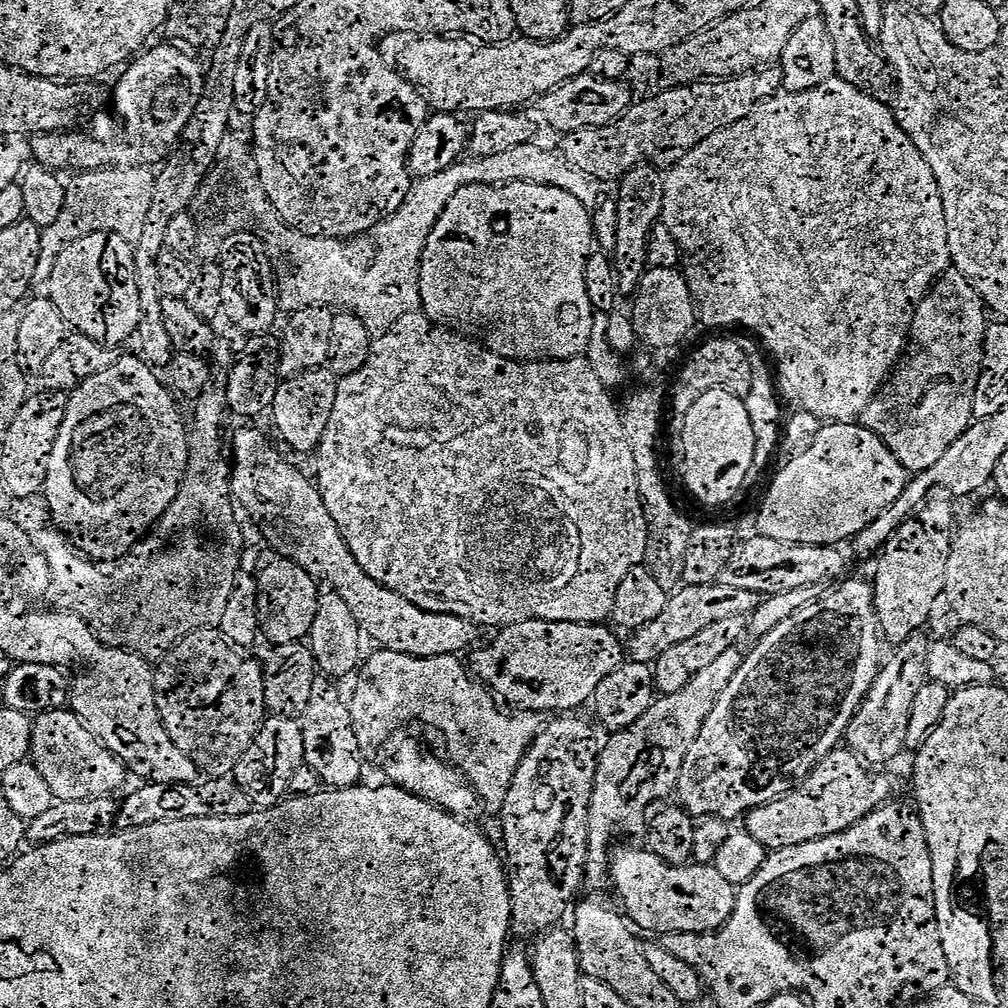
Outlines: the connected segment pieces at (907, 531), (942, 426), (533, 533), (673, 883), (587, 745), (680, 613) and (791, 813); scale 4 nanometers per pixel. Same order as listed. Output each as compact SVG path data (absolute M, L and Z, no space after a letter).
M944 500L925 503L884 543L878 553L876 577L871 577L876 623L889 645L901 644L921 631L944 590L948 551L952 549L952 508Z
M949 267L944 275L932 285L927 296L916 305L912 313L912 329L908 342L891 369L887 380L880 386L875 398L860 413L858 420L870 430L898 458L909 474L925 472L950 450L950 446L973 423L972 392L980 374L980 358L984 354L984 330L986 305L970 282L957 268Z
M423 311L407 312L402 314L388 327L387 332L379 333L373 339L370 358L354 374L343 377L338 383L338 394L334 398L334 411L330 413L330 422L326 426L326 434L322 434L322 442L315 453L316 476L314 483L322 494L322 502L326 502L326 510L330 510L330 518L338 526L346 546L358 558L358 566L374 578L382 586L394 590L394 594L402 594L406 602L414 602L427 612L449 612L455 616L461 616L467 620L473 620L477 626L485 629L499 630L509 624L517 624L523 620L549 620L550 622L578 622L579 624L603 624L611 617L614 610L614 594L618 594L618 586L622 586L622 578L630 574L630 570L641 567L645 563L644 555L648 545L648 523L644 517L644 503L640 497L638 486L638 470L634 466L634 454L630 450L628 433L622 419L621 409L612 401L613 393L598 378L598 374L592 369L592 365L584 358L573 358L570 360L545 360L543 358L517 358L507 360L496 352L485 348L479 339L467 340L467 335L445 326L443 323L432 320L425 316Z
M644 846L641 848L619 848L617 847L610 856L610 884L611 887L616 887L616 892L620 895L621 902L624 903L625 909L623 908L623 911L626 913L627 919L641 933L643 933L642 931L656 932L655 934L715 932L725 924L732 911L736 909L737 885L722 878L722 874L718 874L718 870L712 864L697 864L695 862L668 864Z
M560 714L541 727L536 741L522 758L510 782L504 806L498 812L500 824L504 827L502 856L506 861L508 893L512 899L510 932L515 939L517 936L520 940L531 941L559 925L560 915L567 910L568 903L570 908L577 899L576 891L584 884L584 861L588 858L588 811L596 777L598 744L596 748L591 726L576 716L579 715Z
M723 582L694 586L684 584L669 595L666 610L654 618L654 622L646 622L646 626L635 629L632 641L627 641L626 652L633 664L655 665L656 660L670 646L678 642L686 642L686 638L694 638L694 634L706 630L706 626L714 626L714 622L722 622L722 618L735 616L747 617L755 613L762 599L761 593L754 590L738 590L734 586L726 586Z
M838 746L830 755L809 774L800 788L793 787L790 794L779 796L777 800L770 801L752 809L746 817L746 830L754 838L754 842L762 842L766 850L777 852L786 846L802 846L802 842L814 842L818 838L826 838L830 834L838 834L866 818L883 804L889 803L892 796L892 780L880 772L867 772L865 761L847 747Z

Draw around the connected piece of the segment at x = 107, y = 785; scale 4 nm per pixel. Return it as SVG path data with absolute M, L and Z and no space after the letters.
M71 710L41 712L32 720L30 762L56 800L88 800L112 792L126 777L123 762Z

